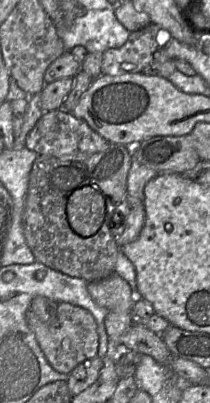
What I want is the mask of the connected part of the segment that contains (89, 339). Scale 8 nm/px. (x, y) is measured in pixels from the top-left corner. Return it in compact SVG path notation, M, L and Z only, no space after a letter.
M67 302L57 303L56 315L56 322L45 323L29 309L26 312L26 322L52 368L59 373L69 374L79 364L97 356L97 324L88 310Z

